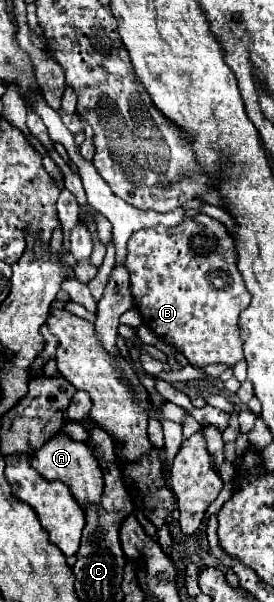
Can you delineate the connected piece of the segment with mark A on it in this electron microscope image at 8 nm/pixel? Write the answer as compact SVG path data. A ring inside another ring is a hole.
M56 433L54 437L50 437L40 449L36 449L32 453L32 465L34 469L48 481L62 481L70 487L72 495L76 497L76 501L84 507L86 503L100 503L102 497L102 487L104 487L104 479L102 479L102 469L100 463L96 459L96 455L92 453L92 449L88 449L86 443L74 441L70 435L66 433Z

